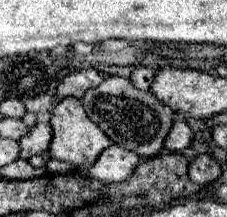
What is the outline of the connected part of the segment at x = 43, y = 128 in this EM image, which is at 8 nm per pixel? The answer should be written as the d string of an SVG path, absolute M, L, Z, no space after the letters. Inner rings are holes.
M37 122L25 138L19 140L21 144L21 158L31 158L33 154L43 154L51 144L51 124L49 122Z

